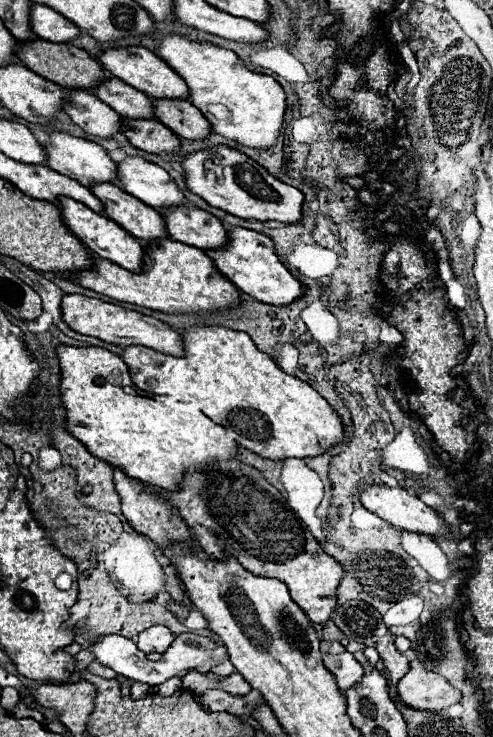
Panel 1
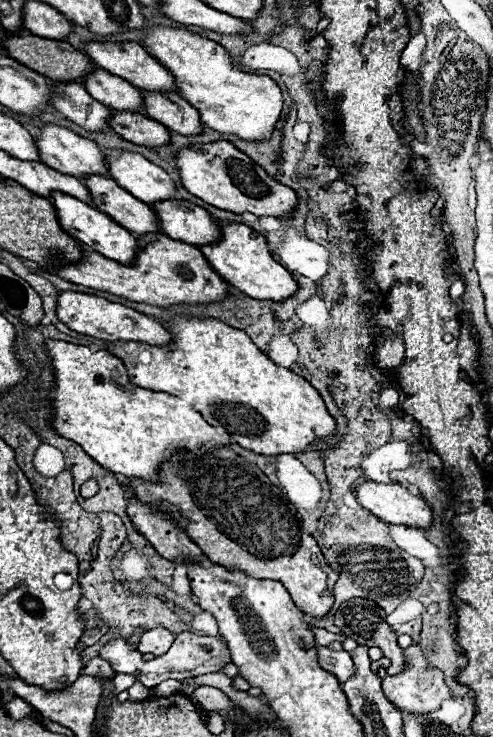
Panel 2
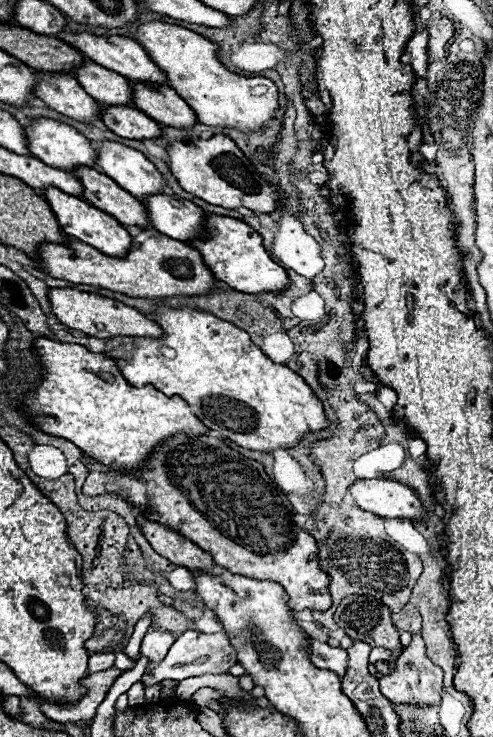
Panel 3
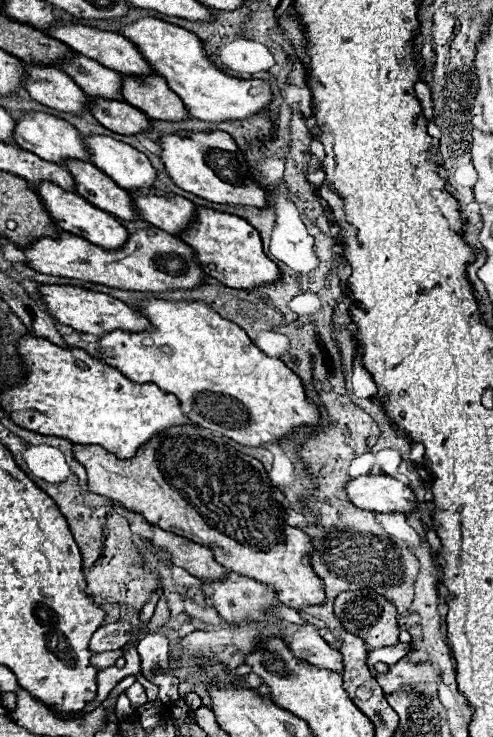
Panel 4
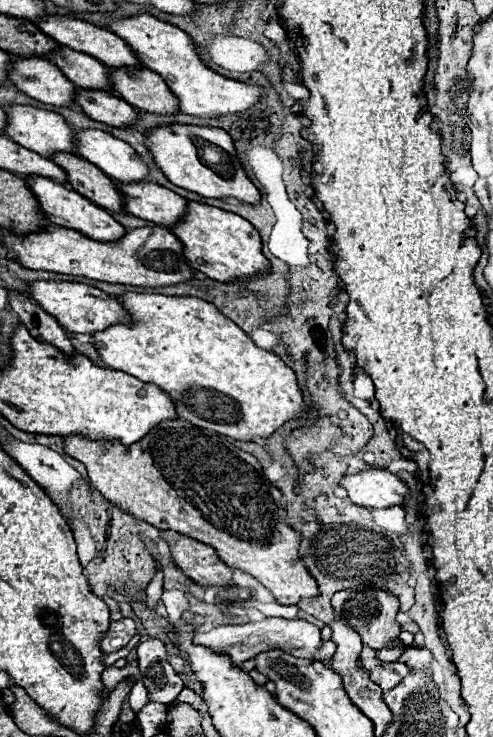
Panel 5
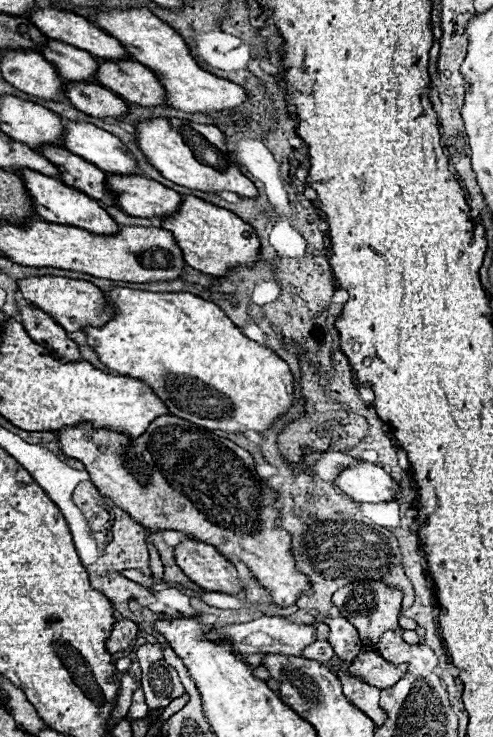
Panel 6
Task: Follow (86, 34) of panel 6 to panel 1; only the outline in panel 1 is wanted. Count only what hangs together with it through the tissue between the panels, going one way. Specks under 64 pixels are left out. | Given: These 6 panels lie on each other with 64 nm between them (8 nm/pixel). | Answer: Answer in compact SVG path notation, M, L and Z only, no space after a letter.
M146 48L106 50L104 54L100 54L96 58L112 76L116 76L122 82L130 84L132 88L148 94L150 98L168 98L168 100L188 98L188 86L184 84L184 80L180 80L180 76L176 76L176 72L172 72L172 68L168 68L168 64L164 64L164 60L160 60L154 52L150 52Z

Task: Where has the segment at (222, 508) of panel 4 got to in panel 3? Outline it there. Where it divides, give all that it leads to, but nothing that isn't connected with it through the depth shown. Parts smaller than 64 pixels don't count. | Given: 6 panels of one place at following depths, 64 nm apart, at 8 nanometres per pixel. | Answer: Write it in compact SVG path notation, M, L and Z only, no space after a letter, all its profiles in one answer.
M184 434L168 438L146 466L138 472L114 472L112 468L88 458L90 474L82 486L84 496L100 496L102 492L116 492L132 506L140 508L150 520L156 520L178 534L184 534L188 540L198 544L202 550L210 552L218 566L224 566L232 574L244 574L256 580L272 580L284 586L288 594L288 604L292 610L328 610L332 606L332 598L328 590L330 576L320 570L318 564L310 564L316 558L316 540L298 528L292 522L294 510L288 502L286 494L266 476L260 462L250 460L230 446L226 446L218 438L202 436L202 438L188 438Z

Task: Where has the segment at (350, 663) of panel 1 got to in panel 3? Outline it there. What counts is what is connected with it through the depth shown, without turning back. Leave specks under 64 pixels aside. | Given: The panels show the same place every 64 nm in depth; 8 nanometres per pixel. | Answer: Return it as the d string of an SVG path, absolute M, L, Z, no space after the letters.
M312 640L310 642L310 652L312 652L312 662L316 668L324 668L330 672L336 672L340 678L346 674L348 666L348 654L342 648L332 648L324 642Z

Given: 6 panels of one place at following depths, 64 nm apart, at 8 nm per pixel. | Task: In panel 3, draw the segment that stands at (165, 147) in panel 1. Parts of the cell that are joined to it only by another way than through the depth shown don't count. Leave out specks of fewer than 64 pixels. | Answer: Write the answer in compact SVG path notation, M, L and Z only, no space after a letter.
M102 106L102 122L128 140L156 140L162 136L160 124L130 106Z

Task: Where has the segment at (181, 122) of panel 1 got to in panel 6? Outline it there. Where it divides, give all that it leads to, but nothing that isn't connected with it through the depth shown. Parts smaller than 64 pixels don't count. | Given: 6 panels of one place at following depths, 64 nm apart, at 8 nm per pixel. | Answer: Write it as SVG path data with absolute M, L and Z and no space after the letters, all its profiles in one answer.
M98 60L98 80L108 90L120 94L130 104L140 106L168 106L164 104L164 88L154 72L148 72L134 60Z

